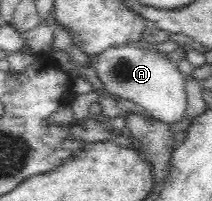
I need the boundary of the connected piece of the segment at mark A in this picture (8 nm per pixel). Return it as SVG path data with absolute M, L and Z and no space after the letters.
M124 44L100 52L96 59L97 76L110 94L138 103L154 120L166 125L184 119L188 103L185 90L186 75L178 70L178 65L170 62L170 58L166 58L165 53Z

